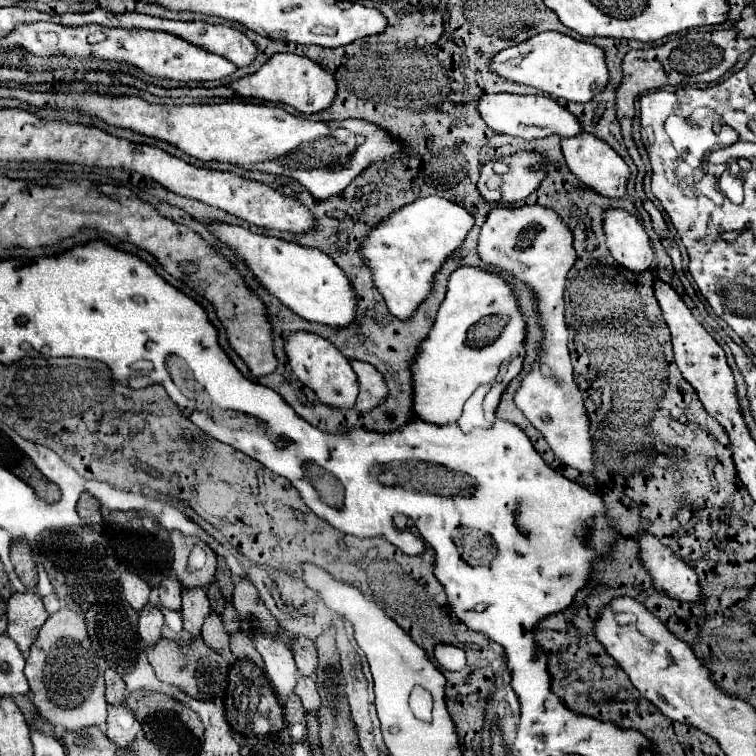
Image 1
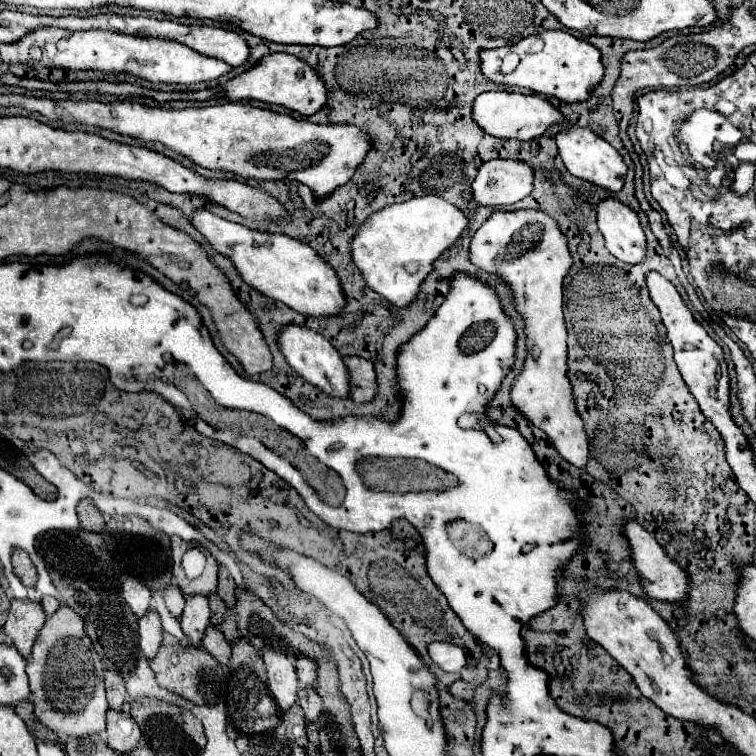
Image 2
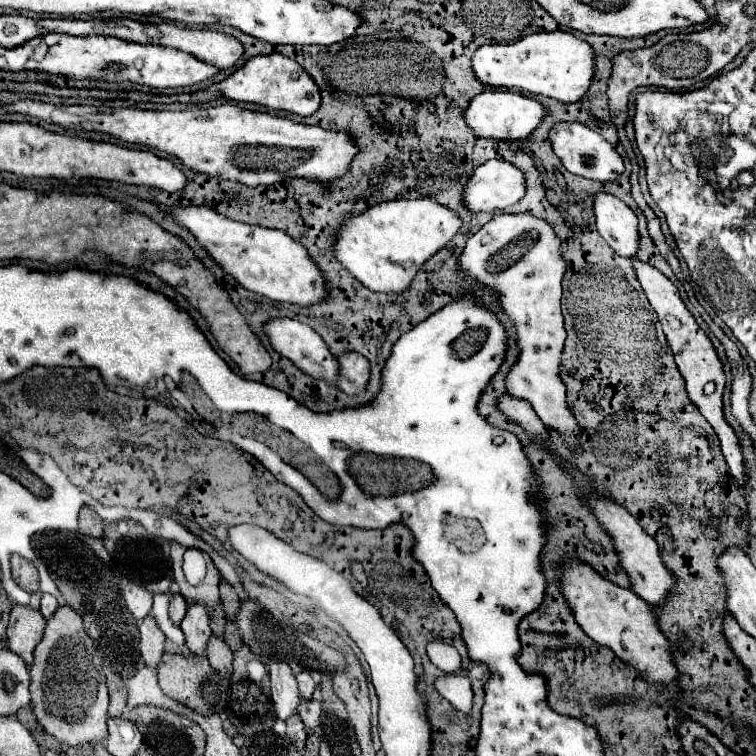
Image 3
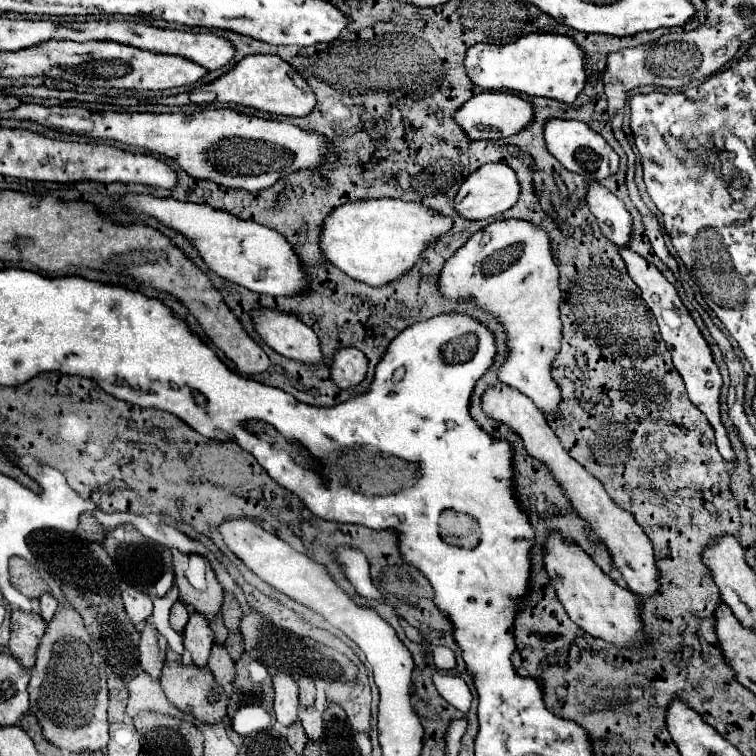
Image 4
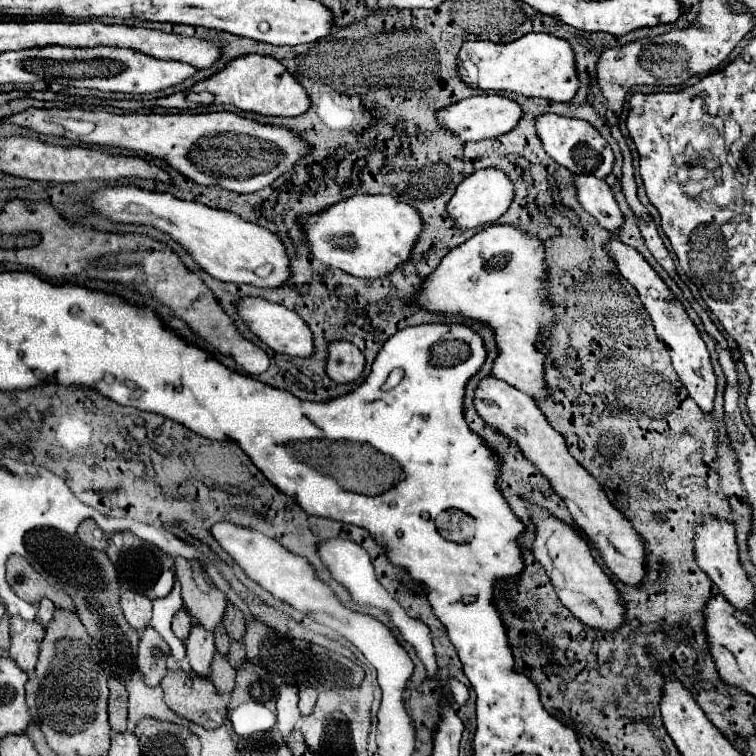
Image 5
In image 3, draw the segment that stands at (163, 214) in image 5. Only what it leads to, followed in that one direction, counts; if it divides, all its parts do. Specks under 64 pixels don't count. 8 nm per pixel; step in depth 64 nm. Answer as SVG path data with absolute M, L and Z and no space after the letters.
M206 206L172 208L172 214L198 238L200 246L204 246L214 256L214 260L246 290L276 302L288 302L296 306L316 306L328 298L324 272L302 248L302 244L292 240L286 232L236 222L216 214Z

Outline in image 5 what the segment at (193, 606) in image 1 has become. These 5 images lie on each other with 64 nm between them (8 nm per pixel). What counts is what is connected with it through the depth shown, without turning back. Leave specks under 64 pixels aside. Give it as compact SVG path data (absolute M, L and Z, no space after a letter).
M198 622L192 624L190 636L186 638L186 656L190 658L190 666L196 674L208 676L210 674L210 662L214 658L214 634L206 628L202 628Z

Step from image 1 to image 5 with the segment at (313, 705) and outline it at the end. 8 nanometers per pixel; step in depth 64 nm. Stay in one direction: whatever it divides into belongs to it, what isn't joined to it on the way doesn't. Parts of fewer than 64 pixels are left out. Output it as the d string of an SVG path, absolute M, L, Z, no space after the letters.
M310 714L310 716L302 716L300 730L302 730L302 734L304 734L304 740L306 740L308 748L310 748L310 750L318 750L318 746L320 746L320 736L322 736L322 722L316 720L312 714Z

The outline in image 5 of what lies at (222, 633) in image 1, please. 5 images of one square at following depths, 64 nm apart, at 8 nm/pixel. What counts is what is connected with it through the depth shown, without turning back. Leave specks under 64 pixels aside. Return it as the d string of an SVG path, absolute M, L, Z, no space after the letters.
M216 654L210 668L212 668L210 678L212 678L212 682L216 684L216 690L218 690L220 694L230 694L232 688L234 688L236 670L230 666L228 658L222 656L222 654Z

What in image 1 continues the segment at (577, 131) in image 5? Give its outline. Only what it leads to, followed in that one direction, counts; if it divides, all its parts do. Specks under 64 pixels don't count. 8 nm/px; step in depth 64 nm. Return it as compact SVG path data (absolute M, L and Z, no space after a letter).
M582 132L580 136L572 136L568 140L562 138L562 152L564 152L566 164L572 170L572 174L580 182L584 182L588 188L596 190L598 194L602 194L606 198L624 198L626 196L626 182L630 176L630 168L620 158L620 154L614 148L610 148L606 142L602 142L594 134Z

